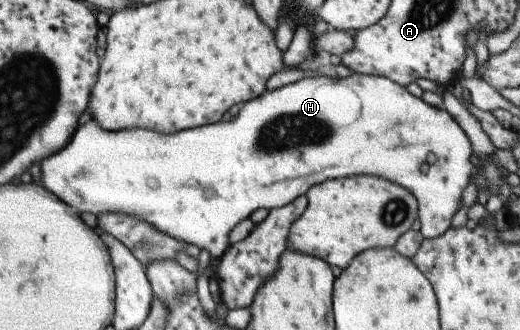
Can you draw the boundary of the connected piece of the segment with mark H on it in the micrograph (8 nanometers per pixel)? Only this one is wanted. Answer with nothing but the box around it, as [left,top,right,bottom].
[39,73,473,259]

